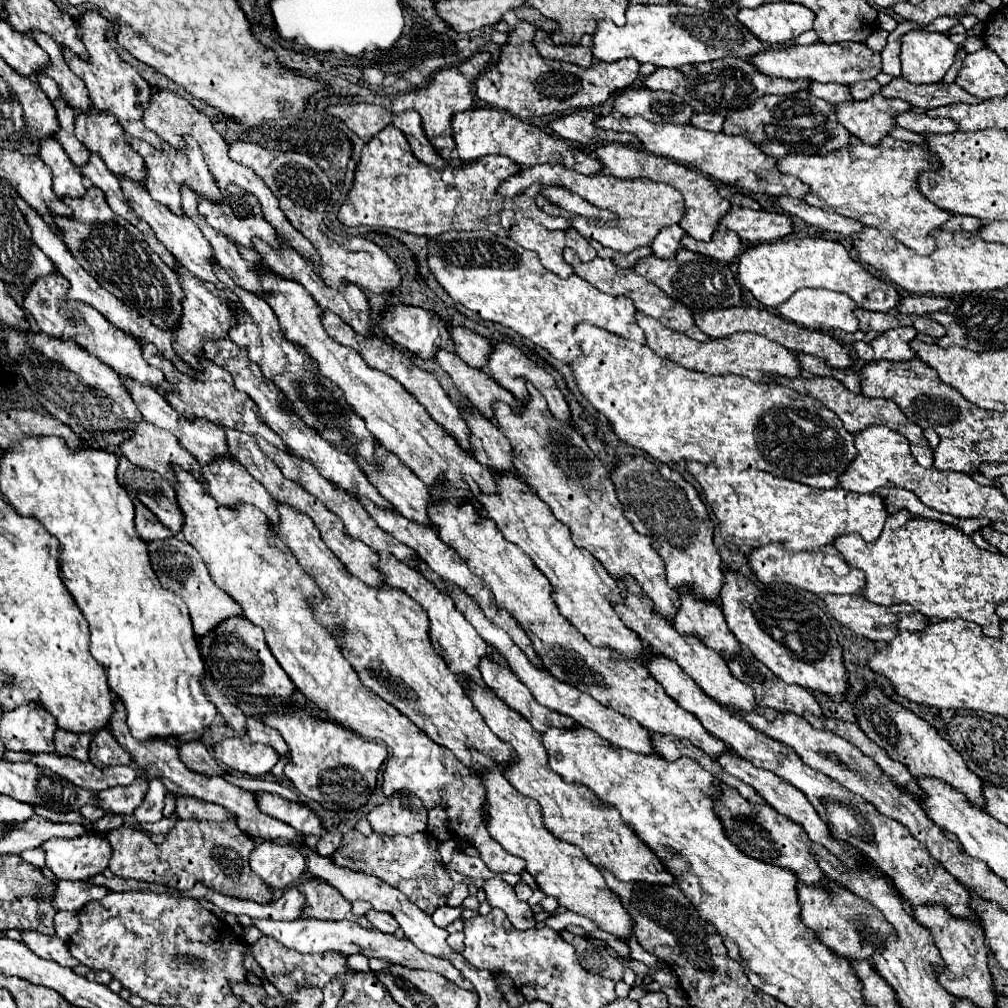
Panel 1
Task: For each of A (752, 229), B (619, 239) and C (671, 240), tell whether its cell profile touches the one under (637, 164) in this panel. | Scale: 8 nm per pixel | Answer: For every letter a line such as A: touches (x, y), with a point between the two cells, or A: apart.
A: touches (723, 216)
B: touches (653, 181)
C: touches (683, 228)

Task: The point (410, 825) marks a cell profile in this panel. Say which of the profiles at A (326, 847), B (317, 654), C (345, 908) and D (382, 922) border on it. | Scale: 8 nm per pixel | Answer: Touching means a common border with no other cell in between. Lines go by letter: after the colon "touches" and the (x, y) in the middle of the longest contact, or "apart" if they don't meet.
A: apart
B: touches (410, 793)
C: apart
D: apart

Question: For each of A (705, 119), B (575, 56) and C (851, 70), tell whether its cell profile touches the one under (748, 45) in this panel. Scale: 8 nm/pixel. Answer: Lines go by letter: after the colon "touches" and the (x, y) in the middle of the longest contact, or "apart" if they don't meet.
A: apart
B: touches (591, 48)
C: touches (763, 50)

